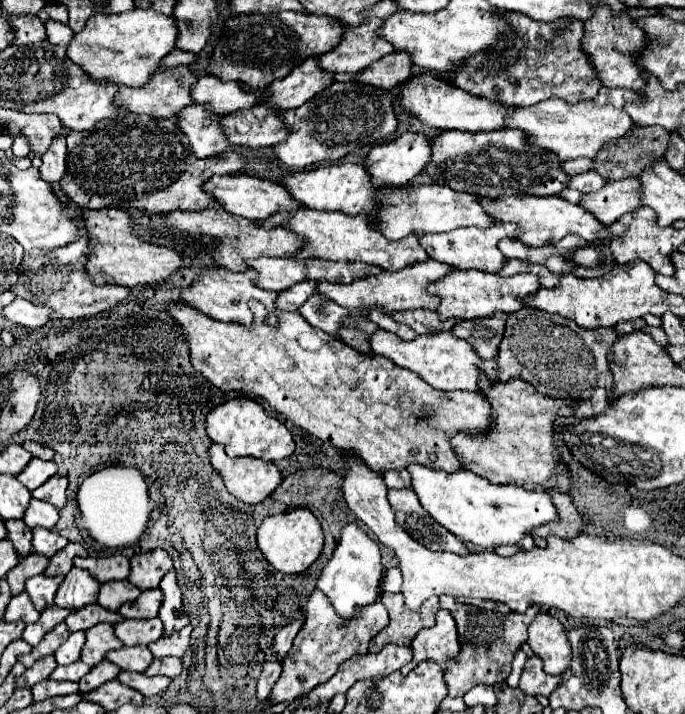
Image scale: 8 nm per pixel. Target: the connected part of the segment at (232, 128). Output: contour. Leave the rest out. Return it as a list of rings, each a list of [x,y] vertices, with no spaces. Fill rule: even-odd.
[[[267,104],[231,112],[229,116],[221,118],[221,126],[225,128],[225,136],[231,148],[275,146],[289,136],[285,124],[279,118],[279,112]]]

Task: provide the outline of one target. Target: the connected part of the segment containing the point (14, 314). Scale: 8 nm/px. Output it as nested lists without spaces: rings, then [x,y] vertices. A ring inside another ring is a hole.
[[[15,298],[1,310],[1,316],[25,328],[41,328],[49,320],[49,312],[51,310],[45,306],[35,306],[29,300]]]

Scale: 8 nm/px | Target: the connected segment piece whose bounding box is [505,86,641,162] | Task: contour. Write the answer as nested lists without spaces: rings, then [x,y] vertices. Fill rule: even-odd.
[[[601,86],[601,92],[593,100],[569,104],[561,98],[549,98],[527,108],[515,108],[511,116],[505,118],[505,126],[521,130],[527,144],[557,154],[561,162],[575,158],[593,158],[607,142],[619,140],[629,128],[633,128],[633,120],[623,110],[627,102],[641,102],[641,96],[625,88]]]

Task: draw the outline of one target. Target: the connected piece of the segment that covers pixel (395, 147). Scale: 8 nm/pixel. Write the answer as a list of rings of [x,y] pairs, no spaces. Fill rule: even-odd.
[[[403,134],[393,142],[375,146],[363,166],[377,188],[405,186],[429,164],[429,158],[429,138],[423,134]]]

